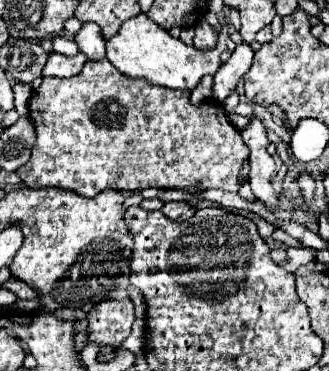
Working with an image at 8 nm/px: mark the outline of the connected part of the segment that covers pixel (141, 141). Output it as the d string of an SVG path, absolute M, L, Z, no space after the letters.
M106 58L96 60L96 62L86 62L82 72L72 76L72 78L42 78L42 84L38 90L34 90L30 102L28 102L28 116L34 120L36 128L36 144L32 148L30 160L16 170L20 180L28 188L44 188L44 186L56 186L62 190L72 190L82 196L96 196L98 192L106 188L114 190L144 190L144 188L184 188L184 190L210 190L210 188L220 188L228 192L238 192L238 178L240 178L240 166L248 158L248 146L244 144L240 132L230 124L224 108L220 102L206 100L198 106L190 104L190 92L176 92L168 88L160 88L154 84L148 84L146 80L132 80L128 76L122 76Z

